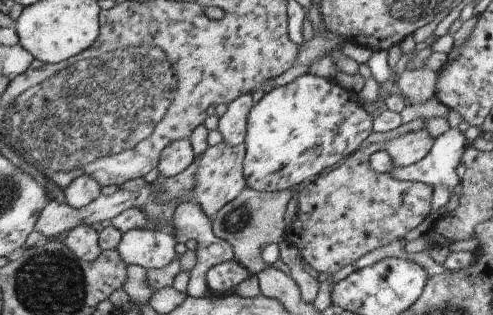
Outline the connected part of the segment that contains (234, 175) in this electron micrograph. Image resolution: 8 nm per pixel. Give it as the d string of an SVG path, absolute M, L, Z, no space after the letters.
M221 140L213 146L207 146L200 154L194 156L191 163L180 171L177 175L166 178L158 175L150 183L156 188L157 195L154 197L155 203L171 203L171 201L179 201L178 203L185 203L191 201L195 205L199 205L201 211L207 216L215 215L225 203L231 201L243 188L246 187L246 181L242 174L242 159L244 156L244 142L230 146L225 141Z

